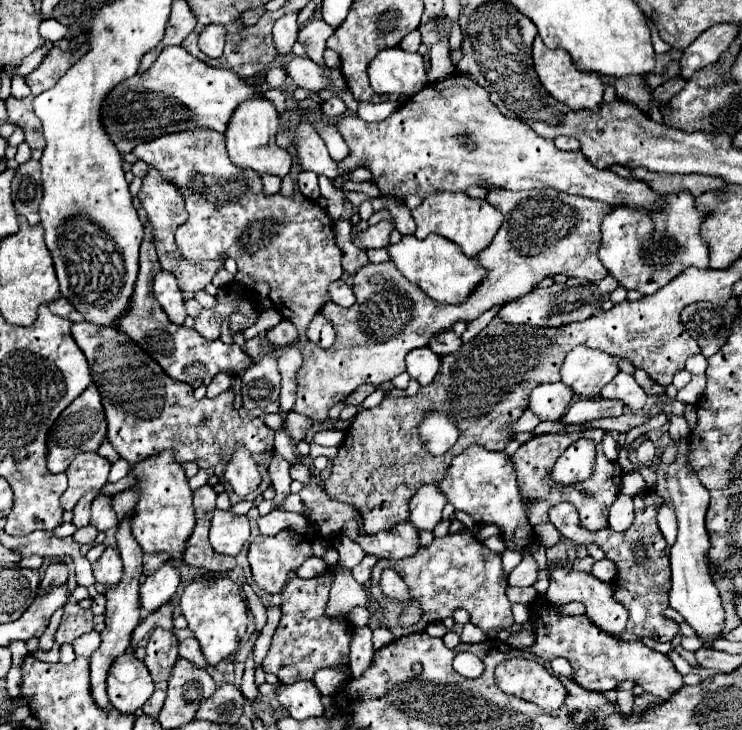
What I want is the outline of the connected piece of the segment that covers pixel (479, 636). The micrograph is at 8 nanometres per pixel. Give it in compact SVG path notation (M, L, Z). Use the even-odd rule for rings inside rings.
M464 624L464 632L460 634L460 640L462 642L484 642L486 640L486 634L480 630L480 628L476 628L474 624Z

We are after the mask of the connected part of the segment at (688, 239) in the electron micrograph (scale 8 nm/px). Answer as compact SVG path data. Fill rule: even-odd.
M670 192L660 194L662 204L654 210L640 210L630 206L614 206L610 214L602 220L602 244L600 244L600 260L608 268L608 272L624 286L626 290L638 290L640 294L654 294L670 280L674 280L688 266L708 266L708 244L702 240L702 214L696 208L696 198L686 192Z

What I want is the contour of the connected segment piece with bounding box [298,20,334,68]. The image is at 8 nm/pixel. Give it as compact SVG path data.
M310 20L298 32L298 42L304 44L306 54L320 67L325 68L323 54L326 50L326 40L334 34L334 28L328 26L324 20Z

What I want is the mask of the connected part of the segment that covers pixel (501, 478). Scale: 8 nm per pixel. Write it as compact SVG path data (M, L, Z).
M474 444L452 460L450 468L444 472L444 480L438 482L438 488L456 510L466 512L476 524L496 524L500 528L500 538L506 548L522 554L522 562L508 574L508 584L532 586L538 578L538 562L528 552L528 548L516 544L516 530L520 526L528 526L528 508L534 502L522 496L516 484L516 472L512 468L510 456L504 452L490 452Z

